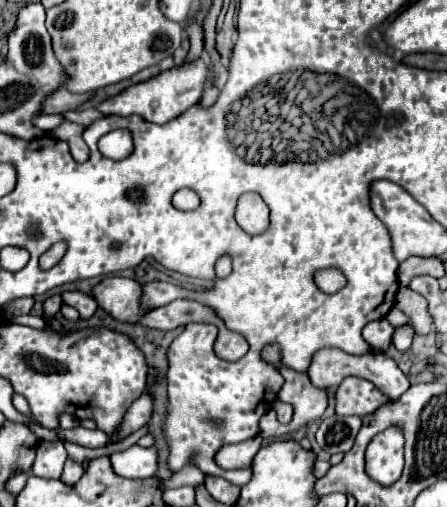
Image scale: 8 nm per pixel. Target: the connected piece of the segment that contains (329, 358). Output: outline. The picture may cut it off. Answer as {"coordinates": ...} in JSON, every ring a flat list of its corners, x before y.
{"coordinates":[[327,346,327,348,321,348,313,354,313,360,311,360,307,374,313,380,313,384,317,384,319,388,331,388,331,390,337,388,337,384,341,384,341,380,347,376,365,378,365,380,373,382,389,400,399,400,399,396,409,388,409,380,405,378,405,374,397,368,395,362,391,362,391,358,381,352,355,356]]}

